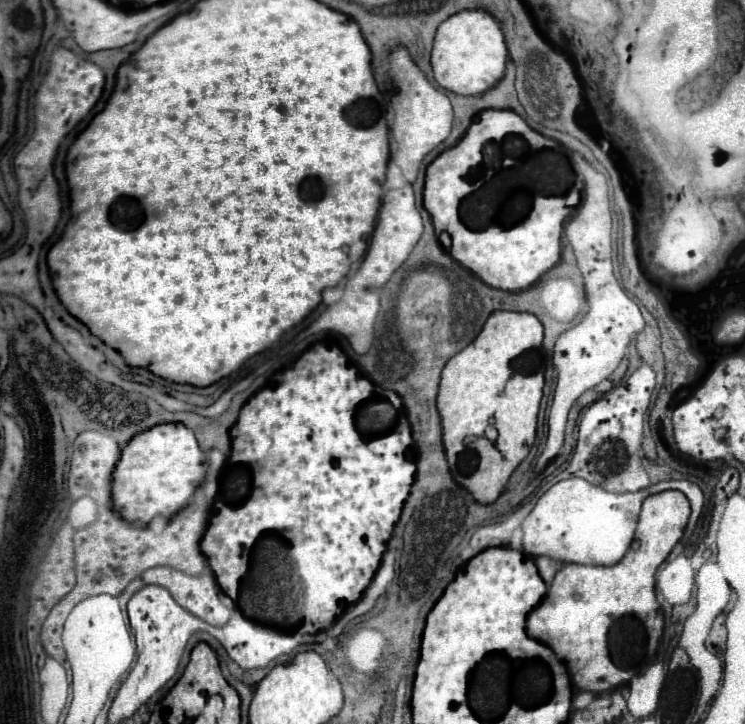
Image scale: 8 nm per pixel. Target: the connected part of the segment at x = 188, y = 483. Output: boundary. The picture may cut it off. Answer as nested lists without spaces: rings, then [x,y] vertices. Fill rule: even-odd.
[[[162,423],[158,427],[152,427],[150,431],[144,431],[140,435],[136,435],[122,449],[120,461],[118,461],[114,477],[112,477],[112,505],[114,505],[114,511],[120,513],[120,517],[130,521],[130,523],[134,523],[134,521],[150,523],[156,515],[172,517],[182,507],[186,507],[188,499],[200,487],[204,477],[206,477],[206,455],[200,451],[194,433],[180,423]]]

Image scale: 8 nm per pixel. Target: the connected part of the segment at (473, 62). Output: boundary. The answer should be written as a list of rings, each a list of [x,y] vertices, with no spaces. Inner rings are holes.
[[[460,11],[446,19],[436,33],[432,49],[432,69],[436,83],[458,95],[482,95],[492,89],[506,69],[508,49],[500,23],[486,11]]]

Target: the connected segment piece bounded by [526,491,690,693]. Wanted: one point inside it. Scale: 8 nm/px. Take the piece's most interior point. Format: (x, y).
(604, 622)

